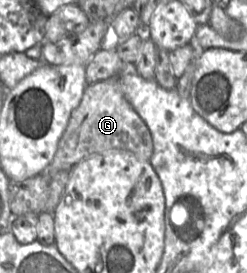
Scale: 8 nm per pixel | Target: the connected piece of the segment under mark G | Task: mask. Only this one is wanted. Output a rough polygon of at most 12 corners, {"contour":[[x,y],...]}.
{"contour":[[118,77],[85,87],[54,158],[52,178],[108,150],[147,161],[151,132]]}

